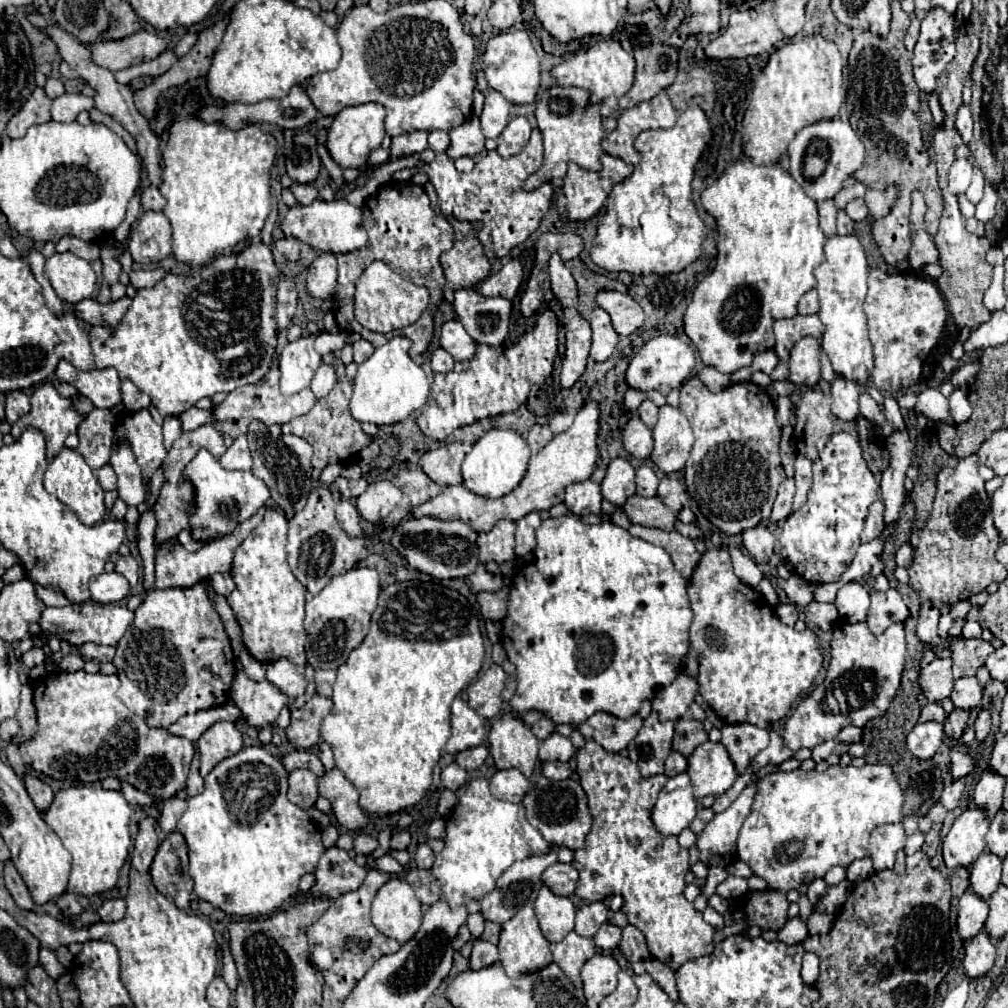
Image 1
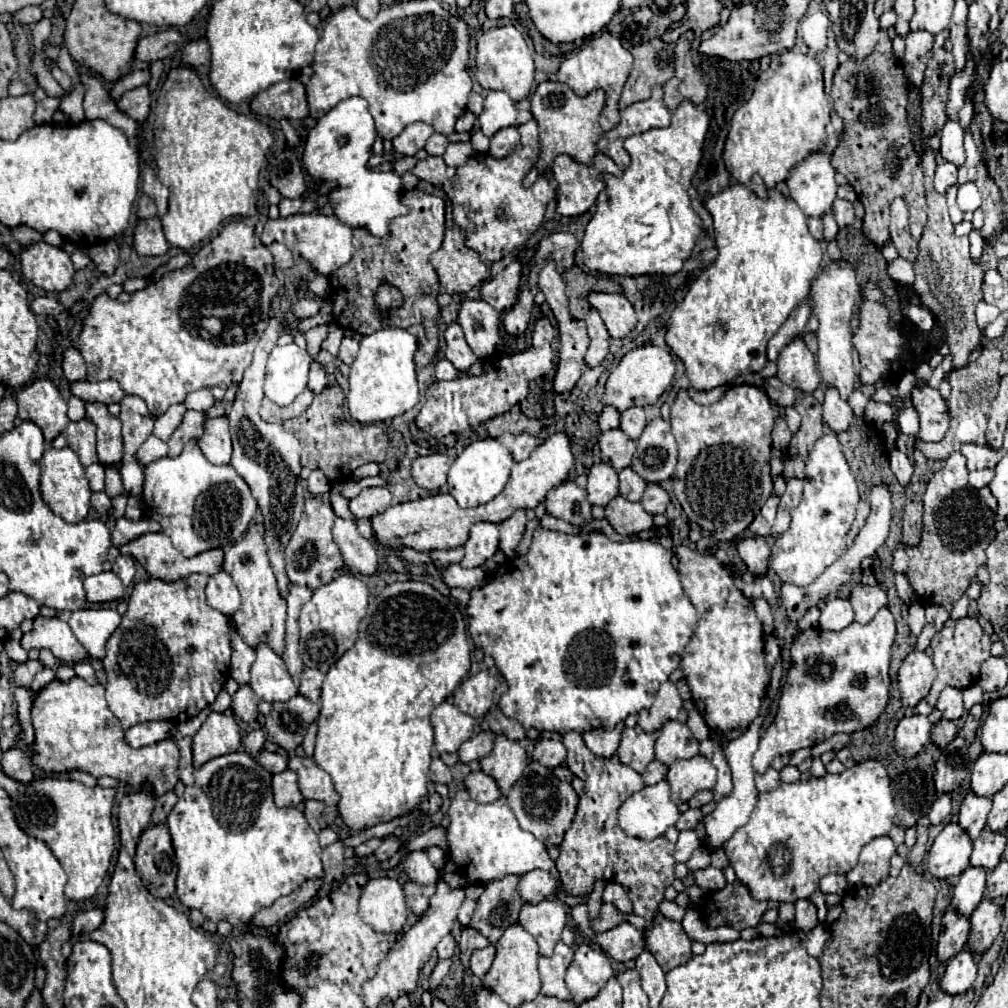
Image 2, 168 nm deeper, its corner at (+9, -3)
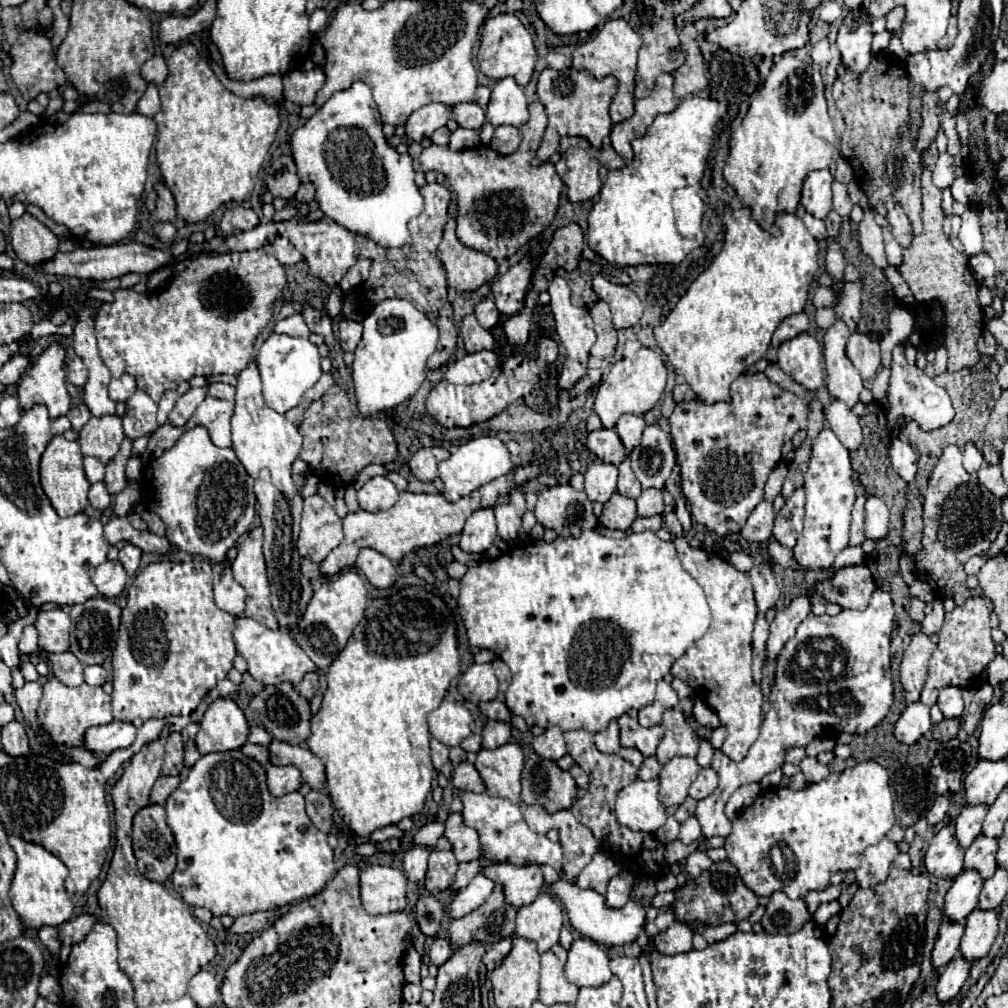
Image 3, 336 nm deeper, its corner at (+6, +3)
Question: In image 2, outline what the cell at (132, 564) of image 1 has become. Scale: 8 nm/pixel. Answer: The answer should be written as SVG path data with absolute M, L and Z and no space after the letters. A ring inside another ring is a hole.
M118 556L116 558L116 562L114 562L114 566L112 566L112 572L116 572L116 576L124 582L124 586L128 586L130 582L132 582L132 578L134 578L134 560L132 560L132 556Z

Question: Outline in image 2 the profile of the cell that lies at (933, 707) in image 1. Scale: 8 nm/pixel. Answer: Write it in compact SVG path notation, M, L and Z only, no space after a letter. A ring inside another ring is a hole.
M964 616L964 618L958 618L958 620L948 620L942 630L934 636L932 640L932 650L934 650L934 668L938 670L938 676L928 692L926 698L920 700L920 704L914 708L916 714L924 714L928 716L934 706L936 706L936 700L940 696L940 692L946 688L946 686L954 686L954 688L968 688L972 684L978 682L978 674L980 674L980 664L984 660L988 660L992 654L990 654L990 636L984 632L984 628L978 624L976 618L972 616Z

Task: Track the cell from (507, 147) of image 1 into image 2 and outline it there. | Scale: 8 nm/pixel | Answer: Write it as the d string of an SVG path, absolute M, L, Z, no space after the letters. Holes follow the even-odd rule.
M514 126L512 128L502 128L500 132L496 132L490 138L490 154L494 158L506 158L508 154L514 152L518 142L520 142L520 134Z

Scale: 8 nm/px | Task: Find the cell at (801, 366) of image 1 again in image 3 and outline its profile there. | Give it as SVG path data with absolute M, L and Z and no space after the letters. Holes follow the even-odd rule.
M807 332L779 346L777 364L785 374L789 374L795 382L811 392L823 386L823 348Z

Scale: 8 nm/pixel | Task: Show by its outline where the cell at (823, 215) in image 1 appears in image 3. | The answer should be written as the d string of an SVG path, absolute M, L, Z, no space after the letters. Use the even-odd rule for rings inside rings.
M805 214L803 222L805 222L805 226L807 226L807 230L809 230L809 234L813 238L817 238L817 240L825 240L827 238L827 230L825 230L825 222L823 220L819 220L819 218L811 216L811 214Z

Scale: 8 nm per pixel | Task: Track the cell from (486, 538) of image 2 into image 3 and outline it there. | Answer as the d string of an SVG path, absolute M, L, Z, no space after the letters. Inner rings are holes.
M483 508L467 518L459 548L463 552L485 552L493 546L495 538L497 538L495 514L491 508Z

